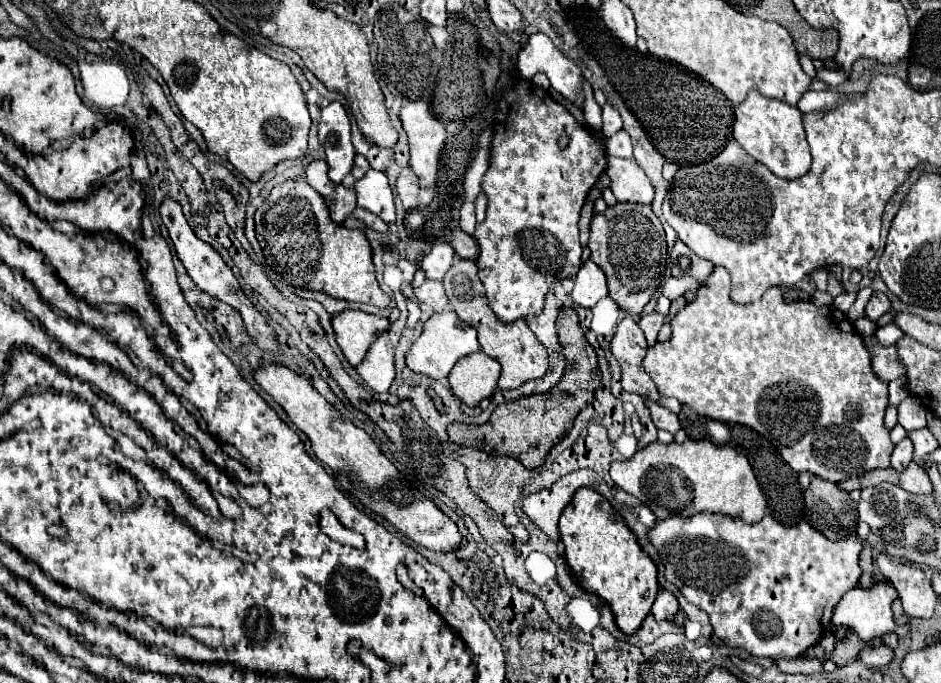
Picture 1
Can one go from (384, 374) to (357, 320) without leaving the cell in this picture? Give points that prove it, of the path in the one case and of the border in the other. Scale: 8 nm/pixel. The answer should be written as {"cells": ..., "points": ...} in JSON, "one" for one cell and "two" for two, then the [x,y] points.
{"cells":"two","points":[[356,367],[364,360],[365,355],[376,341],[376,338],[386,332],[391,323]]}

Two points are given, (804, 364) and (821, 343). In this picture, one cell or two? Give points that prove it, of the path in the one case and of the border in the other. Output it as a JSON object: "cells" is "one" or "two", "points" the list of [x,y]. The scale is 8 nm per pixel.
{"cells":"one","points":[[812,355]]}

